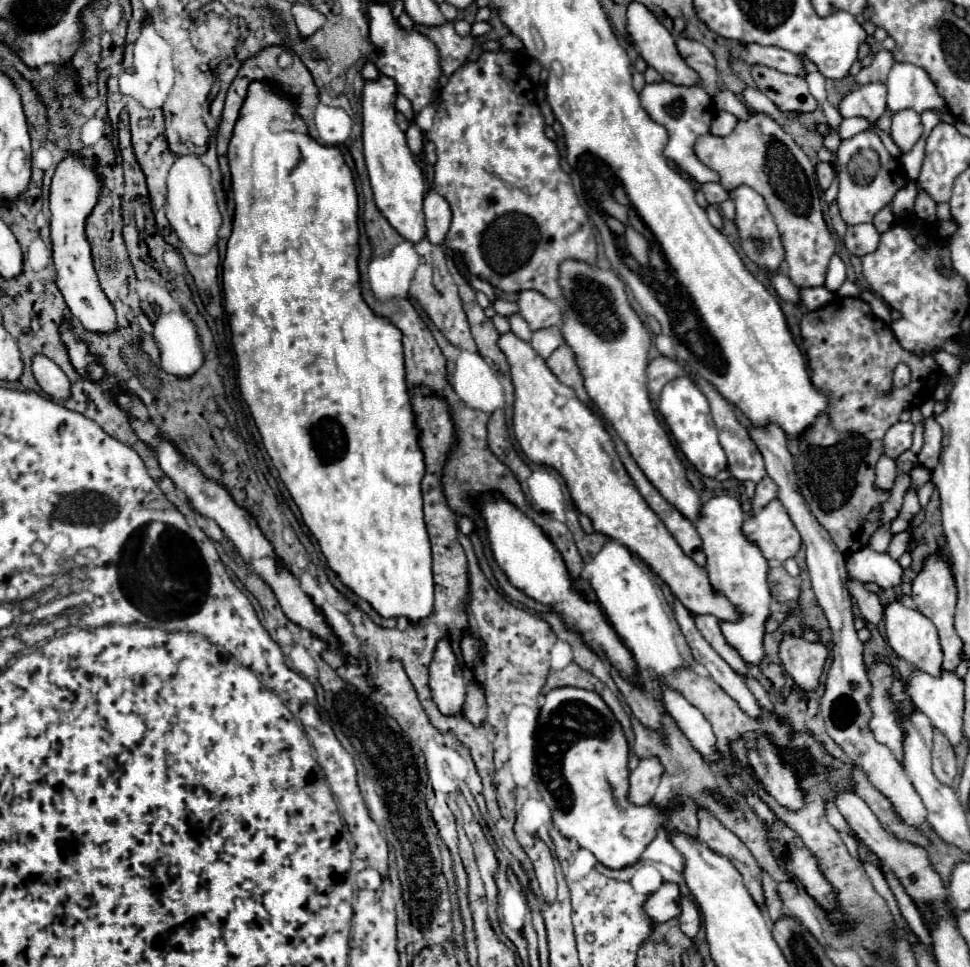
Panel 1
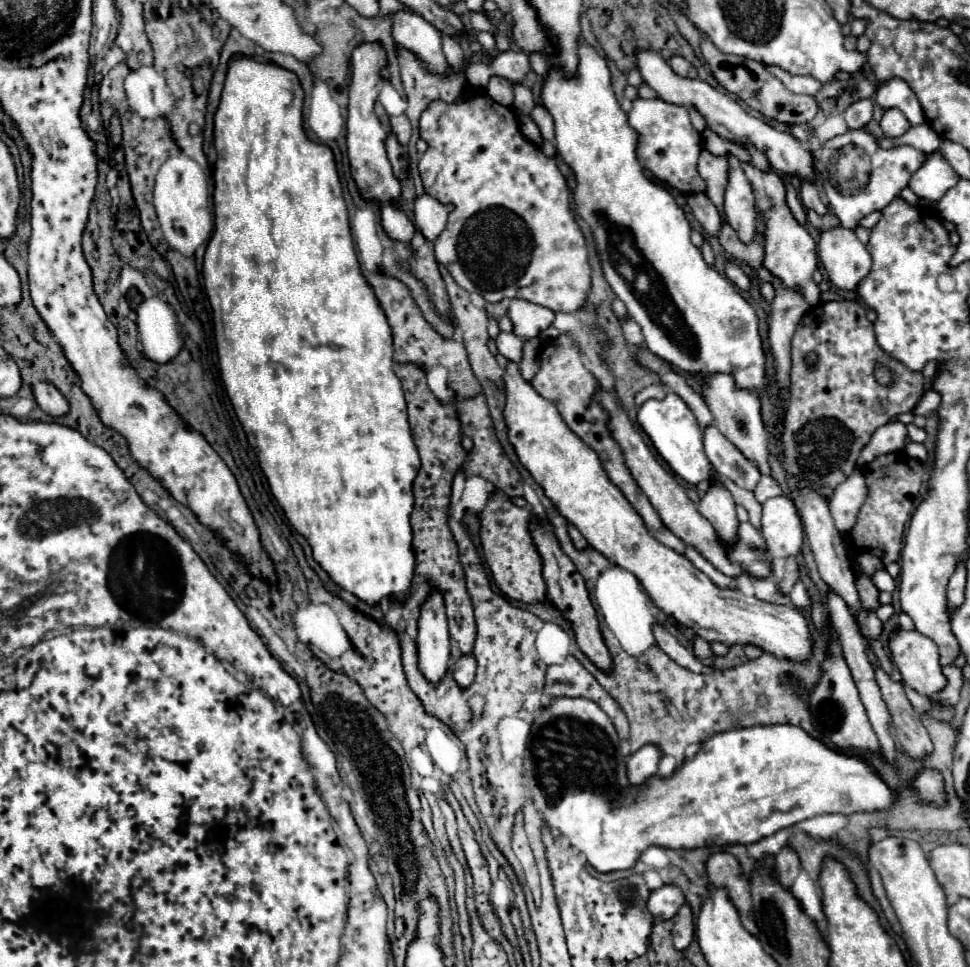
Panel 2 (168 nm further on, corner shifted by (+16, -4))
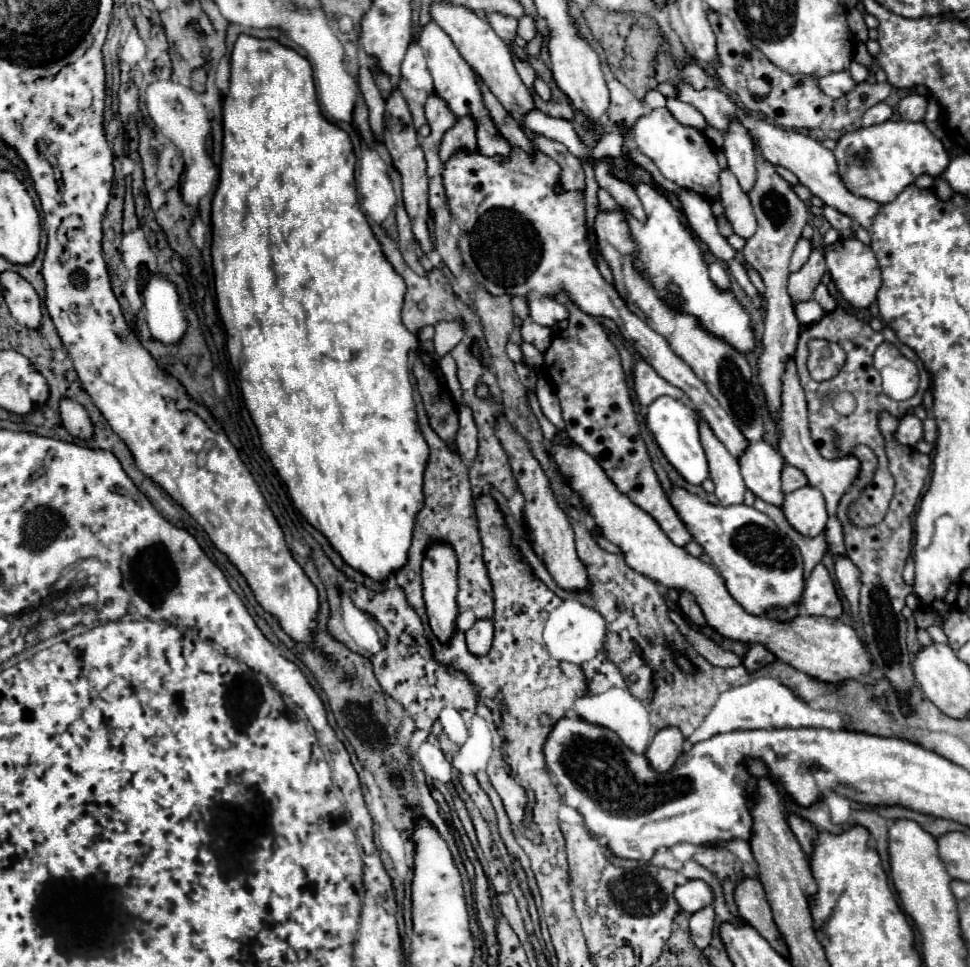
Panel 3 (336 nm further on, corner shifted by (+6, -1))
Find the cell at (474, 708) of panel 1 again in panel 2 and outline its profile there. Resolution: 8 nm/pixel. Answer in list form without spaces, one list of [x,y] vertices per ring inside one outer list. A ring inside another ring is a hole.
[[[466,655],[464,659],[456,659],[452,665],[452,677],[458,683],[458,687],[466,689],[472,685],[476,673],[476,661],[472,655]]]

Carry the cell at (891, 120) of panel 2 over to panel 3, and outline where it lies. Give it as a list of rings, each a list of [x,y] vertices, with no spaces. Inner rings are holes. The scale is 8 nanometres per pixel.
[[[908,94],[906,98],[900,100],[898,114],[900,114],[902,120],[918,122],[918,120],[924,120],[926,108],[928,108],[928,100],[924,96],[920,96],[920,94]]]

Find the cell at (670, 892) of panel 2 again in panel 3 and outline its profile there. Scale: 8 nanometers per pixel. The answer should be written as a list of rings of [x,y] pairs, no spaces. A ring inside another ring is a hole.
[[[688,880],[686,884],[676,888],[674,896],[680,904],[680,910],[690,912],[690,914],[702,910],[704,906],[710,906],[714,900],[712,888],[704,880]]]

